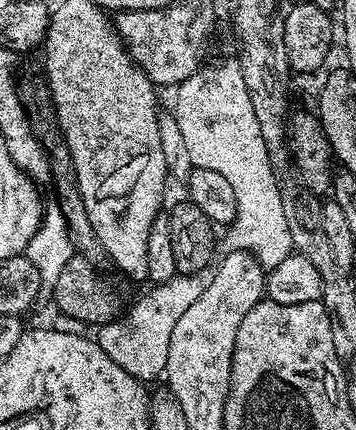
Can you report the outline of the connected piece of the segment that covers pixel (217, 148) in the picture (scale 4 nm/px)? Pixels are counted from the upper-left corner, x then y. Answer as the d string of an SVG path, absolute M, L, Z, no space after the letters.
M232 58L220 65L212 64L209 68L197 68L196 73L189 80L183 80L174 93L176 120L182 130L192 167L218 170L218 174L222 174L222 178L226 178L226 182L230 182L234 189L236 217L227 229L228 236L232 239L231 247L248 250L253 247L253 240L260 244L254 248L257 257L265 258L271 252L278 251L286 244L281 185L276 184L278 176L272 171L239 59Z

